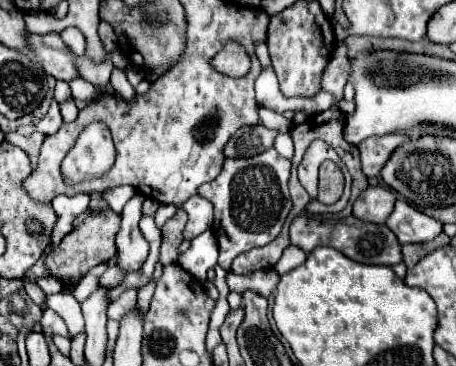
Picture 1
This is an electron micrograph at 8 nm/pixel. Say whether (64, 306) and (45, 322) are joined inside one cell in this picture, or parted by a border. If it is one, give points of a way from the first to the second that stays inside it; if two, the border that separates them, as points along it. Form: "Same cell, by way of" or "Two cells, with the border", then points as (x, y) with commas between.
Two cells, with the border (47, 308), (51, 308), (51, 310), (54, 310), (65, 320), (65, 324), (67, 324), (69, 332), (73, 337)

